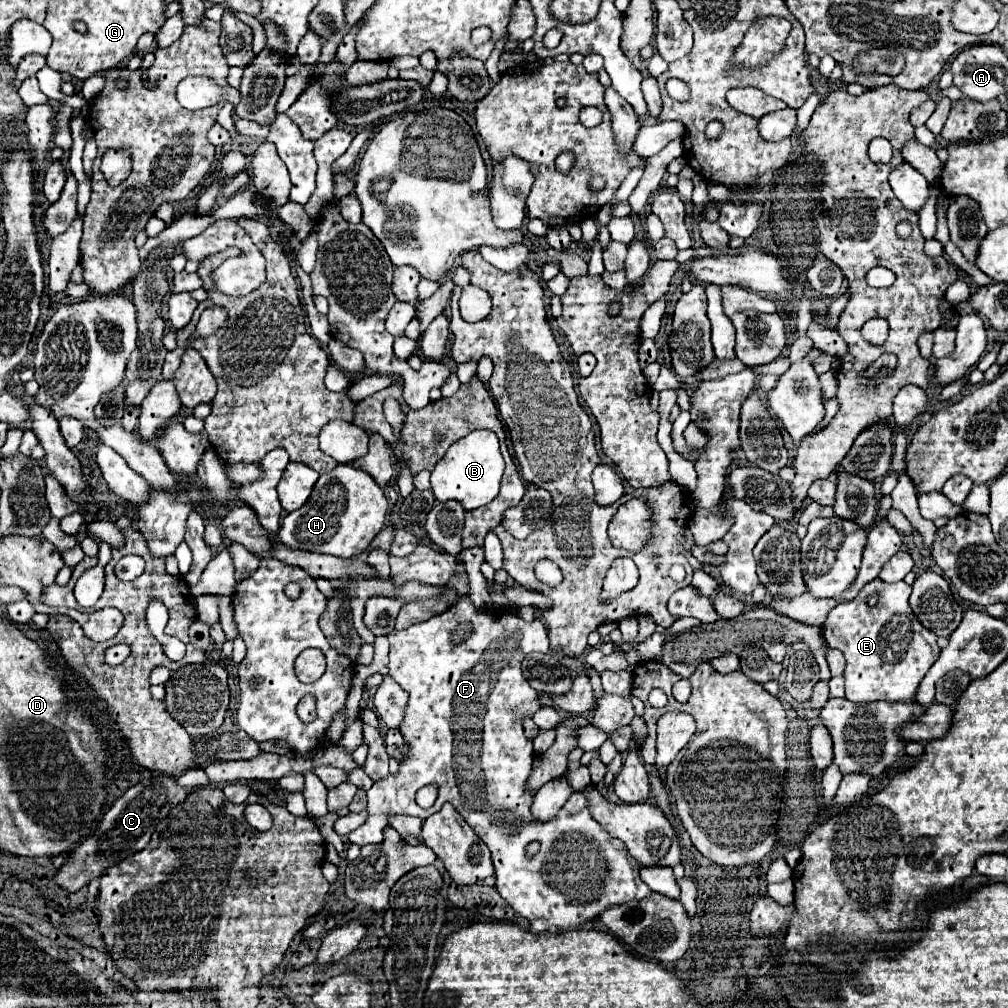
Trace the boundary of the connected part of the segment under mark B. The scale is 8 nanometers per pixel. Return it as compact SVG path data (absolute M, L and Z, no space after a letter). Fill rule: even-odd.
M475 429L467 437L455 441L449 447L449 451L443 455L443 459L435 465L435 469L431 471L431 489L437 501L455 499L467 511L471 511L495 499L495 495L499 493L503 469L505 469L505 463L499 451L497 435L487 429Z

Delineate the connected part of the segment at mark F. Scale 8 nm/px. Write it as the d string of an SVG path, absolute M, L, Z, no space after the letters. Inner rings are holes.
M461 597L445 613L413 623L407 631L391 631L387 639L391 643L389 677L393 677L409 693L405 719L399 731L409 741L411 753L409 761L401 765L398 774L389 774L387 779L375 781L367 791L367 821L347 835L349 843L357 843L359 847L379 843L381 831L389 825L391 813L427 819L439 811L445 801L449 801L489 847L495 865L495 889L521 917L529 919L533 933L547 931L549 927L575 929L587 919L597 917L603 907L651 895L651 889L639 879L639 867L631 859L625 843L611 837L587 811L583 791L572 794L551 821L539 823L531 817L529 805L535 793L525 789L525 781L533 767L533 743L523 733L523 719L533 717L543 703L539 691L535 691L521 675L521 661L533 651L549 653L547 629L539 619L525 623L521 617L507 611L477 613L475 607L471 607L471 601ZM463 623L471 625L471 633L463 641L453 643L451 635ZM425 785L435 785L439 791L431 809L421 809L415 803L415 791ZM529 841L541 843L541 851L533 859L525 857Z

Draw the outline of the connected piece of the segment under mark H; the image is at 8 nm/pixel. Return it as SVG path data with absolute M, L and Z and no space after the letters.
M339 463L333 471L319 477L303 507L285 515L279 539L289 549L331 553L345 559L357 557L367 551L373 537L383 529L385 517L387 499L375 479L349 463Z

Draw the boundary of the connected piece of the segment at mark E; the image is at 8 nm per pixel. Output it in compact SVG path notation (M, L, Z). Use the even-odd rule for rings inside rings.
M879 577L869 581L855 599L845 601L845 603L837 603L831 613L827 615L825 623L823 623L823 637L827 639L829 647L839 649L845 659L845 697L855 701L855 703L865 703L865 701L913 701L919 689L921 679L925 677L925 673L929 671L929 667L935 663L935 659L939 657L941 649L937 645L937 635L931 633L929 629L925 629L915 617L913 611L907 603L911 595L911 585L907 585L905 581L897 581L897 583L885 583ZM877 593L879 595L879 603L875 607L869 607L865 603L865 599L869 595Z

